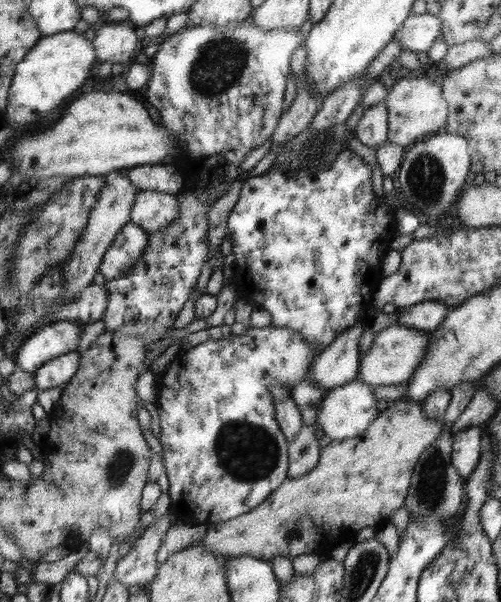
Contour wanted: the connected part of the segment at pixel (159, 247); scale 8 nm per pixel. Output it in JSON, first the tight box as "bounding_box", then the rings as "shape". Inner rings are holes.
{"bounding_box":[102,16,304,338],"shape":[[[251,16],[240,24],[227,28],[216,28],[213,25],[186,26],[169,35],[159,45],[158,51],[149,62],[149,82],[140,96],[146,104],[151,104],[158,110],[161,121],[171,129],[172,136],[179,136],[181,141],[187,141],[188,152],[181,158],[184,158],[183,165],[188,171],[185,173],[184,186],[172,194],[178,200],[177,220],[159,232],[148,233],[147,250],[132,268],[132,274],[105,282],[108,306],[102,321],[106,330],[117,332],[120,336],[136,334],[144,338],[160,338],[169,331],[169,326],[187,302],[191,290],[195,290],[197,278],[209,254],[207,212],[214,203],[209,198],[209,188],[218,188],[216,184],[224,180],[224,195],[242,173],[239,167],[241,160],[275,132],[280,116],[286,109],[283,106],[283,95],[292,71],[290,60],[296,48],[304,44],[300,27],[264,30],[256,25]]]}

